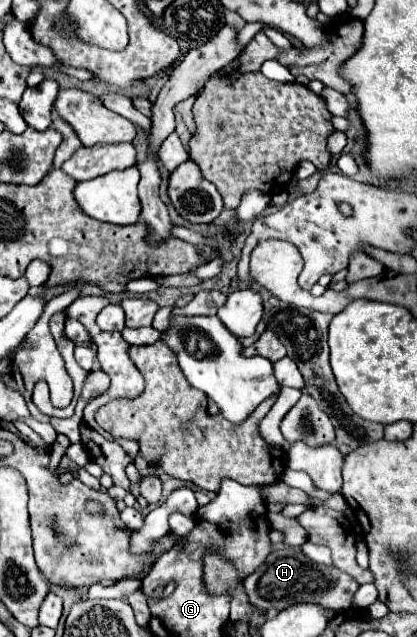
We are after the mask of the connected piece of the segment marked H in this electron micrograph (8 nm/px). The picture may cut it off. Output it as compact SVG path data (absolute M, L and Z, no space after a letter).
M290 546L290 548L280 548L270 552L264 564L260 564L256 572L246 578L244 588L248 594L248 602L258 610L276 608L280 612L292 604L312 602L312 604L340 612L350 608L350 600L358 590L358 582L352 576L338 570L336 566L324 566L324 564L312 562L302 554L302 548L292 550Z

